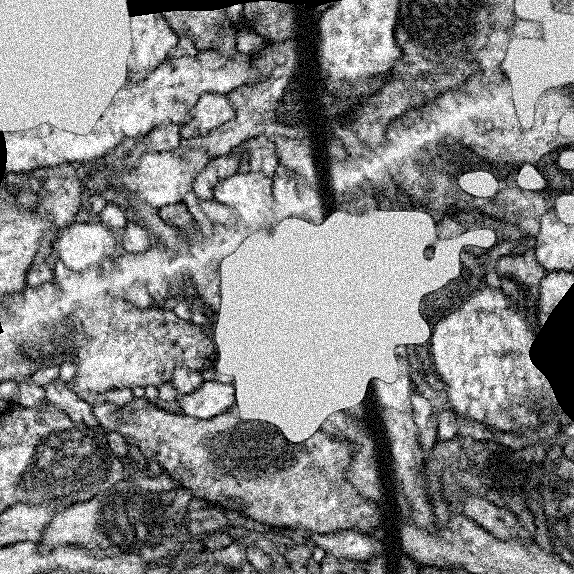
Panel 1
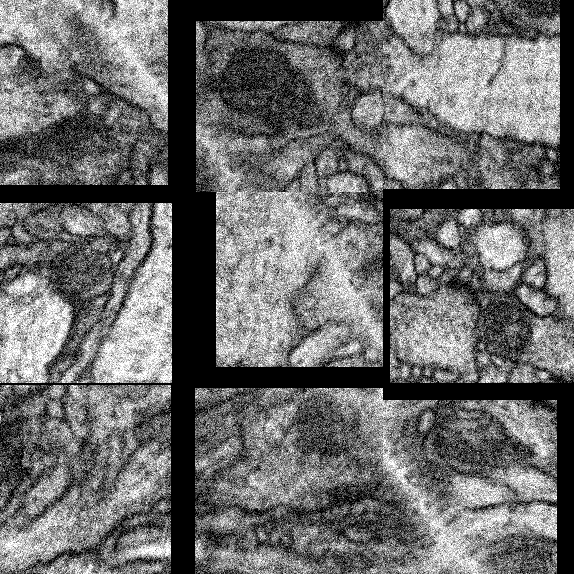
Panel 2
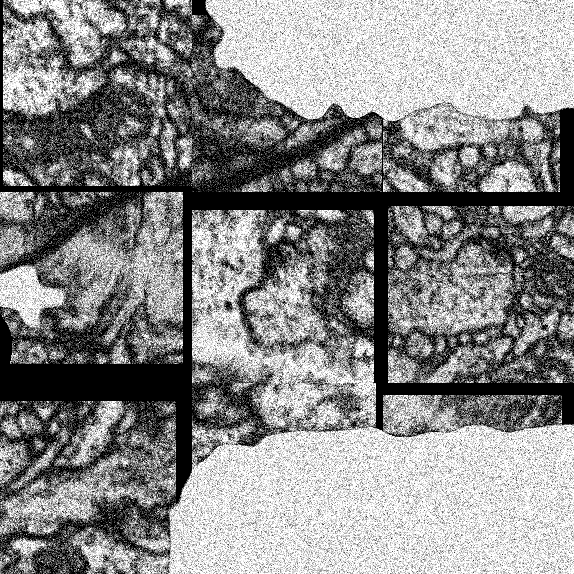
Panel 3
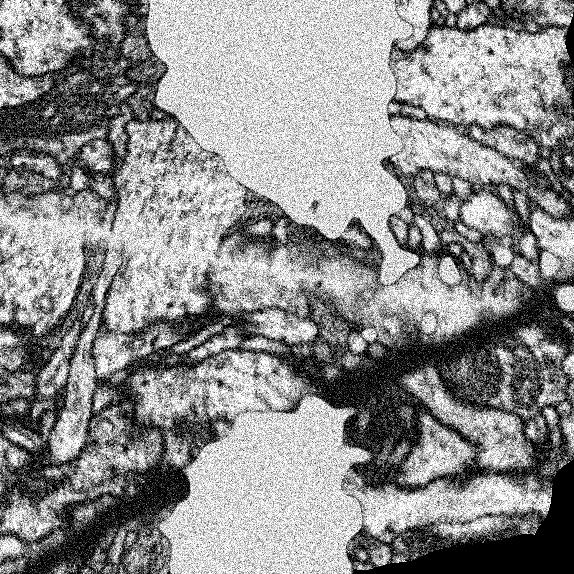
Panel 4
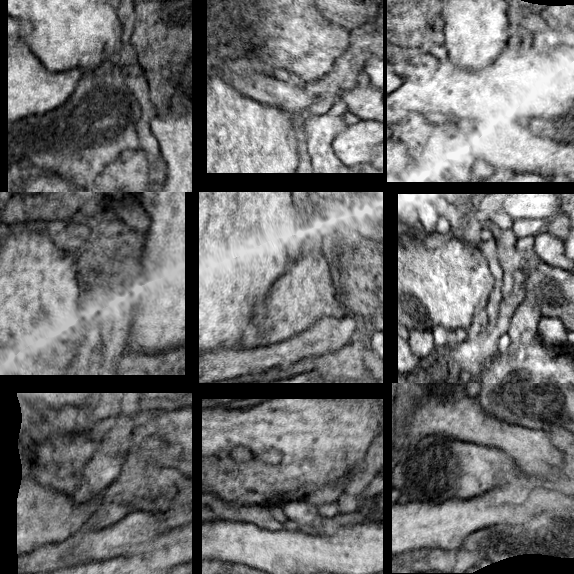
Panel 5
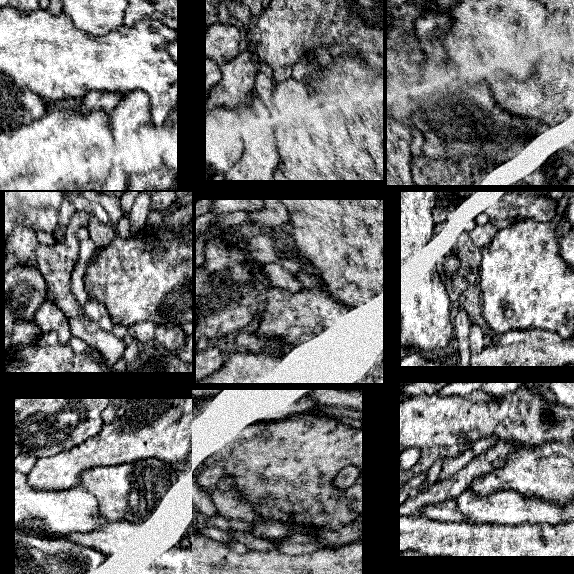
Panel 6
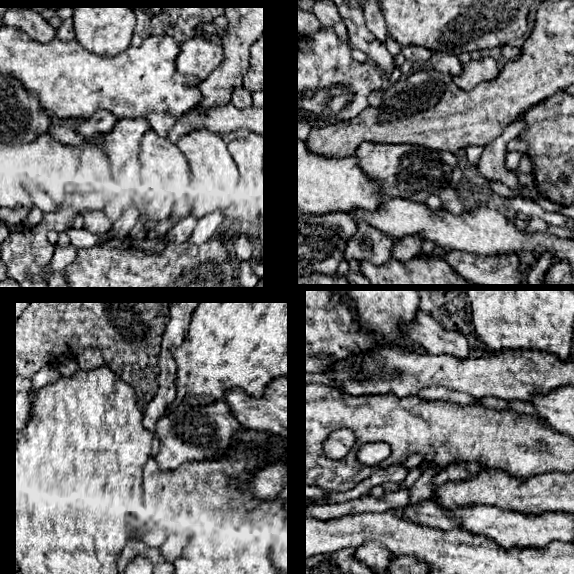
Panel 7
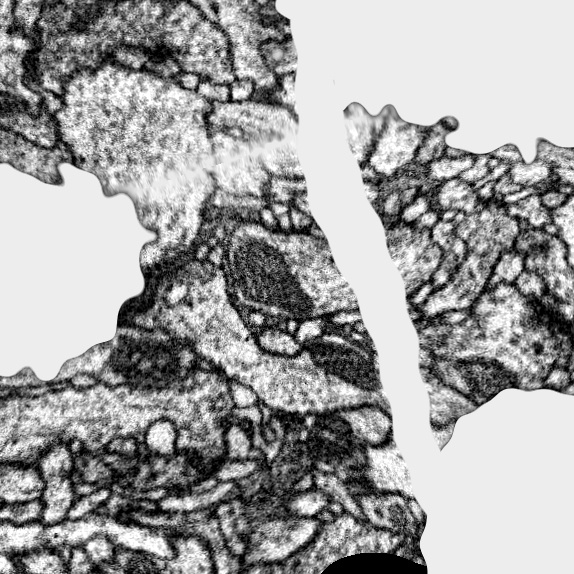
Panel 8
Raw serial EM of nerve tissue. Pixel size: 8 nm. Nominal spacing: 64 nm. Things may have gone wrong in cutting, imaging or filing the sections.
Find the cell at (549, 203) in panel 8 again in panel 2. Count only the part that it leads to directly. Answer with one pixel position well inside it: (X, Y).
(535, 275)

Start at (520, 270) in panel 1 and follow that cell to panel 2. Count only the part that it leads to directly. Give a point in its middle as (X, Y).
(39, 253)

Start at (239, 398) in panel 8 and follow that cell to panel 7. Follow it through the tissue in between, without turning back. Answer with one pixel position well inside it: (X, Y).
(490, 167)

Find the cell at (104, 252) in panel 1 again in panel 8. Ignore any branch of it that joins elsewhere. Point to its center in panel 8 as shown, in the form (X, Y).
(529, 172)

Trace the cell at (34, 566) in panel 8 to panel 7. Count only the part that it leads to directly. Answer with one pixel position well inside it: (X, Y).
(405, 571)

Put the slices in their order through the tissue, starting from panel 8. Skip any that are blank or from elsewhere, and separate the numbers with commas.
8, 7, 6, 5, 4, 3, 2, 1

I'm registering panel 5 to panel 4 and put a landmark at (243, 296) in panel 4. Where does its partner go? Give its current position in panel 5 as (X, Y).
(299, 314)

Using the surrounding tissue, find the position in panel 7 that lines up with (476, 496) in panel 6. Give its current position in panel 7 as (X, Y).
(451, 506)

